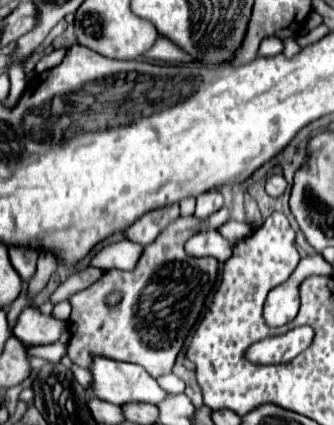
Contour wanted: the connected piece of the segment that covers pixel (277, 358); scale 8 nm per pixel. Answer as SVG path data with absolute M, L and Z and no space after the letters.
M298 327L286 335L268 337L252 344L245 357L252 363L262 365L284 364L306 351L314 339L312 327Z

